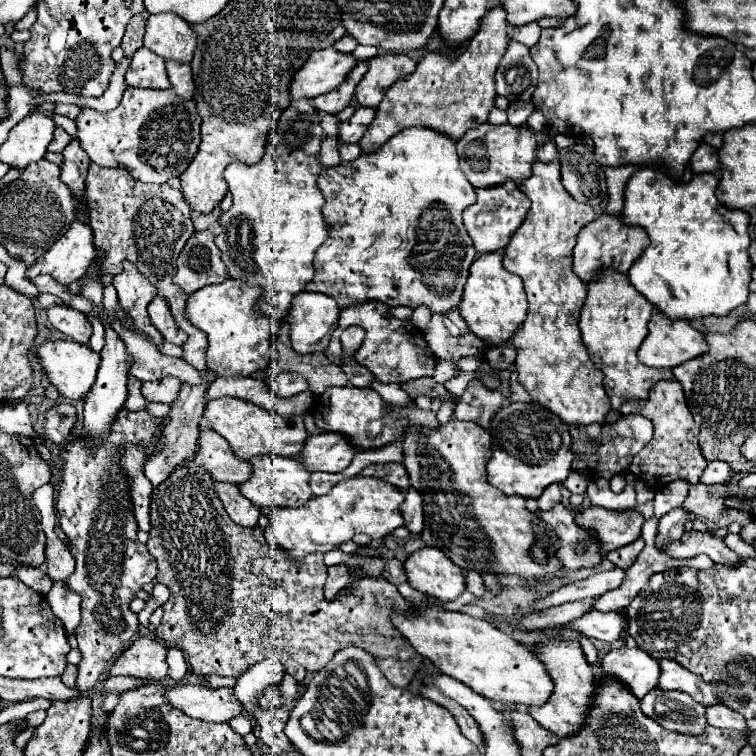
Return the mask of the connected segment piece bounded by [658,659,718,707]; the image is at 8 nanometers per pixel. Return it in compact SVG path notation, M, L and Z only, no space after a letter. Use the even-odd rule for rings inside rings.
M660 659L658 687L688 693L694 701L702 703L704 707L710 707L710 705L718 703L716 687L712 683L704 683L702 677L694 675L692 671L680 667L676 661L670 661L670 659Z

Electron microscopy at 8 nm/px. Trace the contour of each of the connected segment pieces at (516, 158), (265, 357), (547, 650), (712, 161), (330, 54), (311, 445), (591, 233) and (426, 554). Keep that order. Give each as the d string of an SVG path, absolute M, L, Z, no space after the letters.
M484 123L476 129L470 129L456 145L460 167L468 181L478 187L496 187L506 181L524 181L532 175L532 163L536 161L536 137L526 127L512 125L490 125Z
M226 279L218 285L208 285L192 295L186 301L186 319L206 333L206 365L218 375L230 377L248 377L254 371L262 371L272 361L272 331L278 327L268 315L254 311L256 299L262 295L258 287L248 287L242 281Z
M546 641L542 645L534 647L538 659L546 665L546 669L550 671L550 677L554 681L554 691L550 695L550 699L542 705L542 707L530 707L528 713L548 731L556 733L560 739L576 735L586 721L588 709L594 705L594 691L596 691L596 665L588 665L586 657L582 653L582 647L576 641Z
M702 143L696 153L690 159L692 171L694 173L718 173L720 171L720 163L718 163L718 153L716 149L712 149L710 145Z
M334 47L314 51L314 55L310 55L310 59L306 59L306 63L298 69L294 79L290 81L290 97L292 99L314 99L318 95L324 95L324 93L336 89L356 63L358 61L350 53L348 55L338 53Z
M318 433L306 439L306 447L302 447L302 455L298 461L306 467L306 471L326 471L340 473L346 469L354 457L356 449L348 443L348 439L340 433Z
M602 215L594 219L590 225L586 225L580 235L578 243L574 247L574 273L584 281L592 283L598 279L598 275L604 269L614 269L618 273L628 275L632 263L642 255L642 251L648 247L648 235L640 227L628 227L622 225L618 215Z
M422 547L410 553L404 561L404 571L416 591L442 603L454 601L466 589L460 567L434 547Z

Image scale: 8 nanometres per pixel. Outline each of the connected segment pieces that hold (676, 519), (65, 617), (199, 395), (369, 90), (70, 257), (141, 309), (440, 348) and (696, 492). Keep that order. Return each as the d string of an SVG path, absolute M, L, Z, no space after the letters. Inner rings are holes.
M684 507L672 509L664 517L658 519L658 533L656 533L656 549L662 551L662 543L672 543L674 539L680 539L684 533L684 523L688 519L688 513Z
M52 581L52 589L44 595L48 605L52 607L54 615L64 623L68 635L74 635L80 623L80 599L66 587L66 583Z
M182 385L180 399L172 403L170 409L170 421L164 427L164 449L156 455L152 455L144 465L144 475L148 481L154 481L154 487L158 487L162 481L166 481L176 469L184 467L196 453L196 441L198 441L198 423L204 413L206 405L206 385Z
M378 55L368 61L368 71L356 87L356 99L362 107L378 109L386 91L414 71L416 63L406 55Z
M74 219L70 229L34 265L28 267L26 279L32 281L38 275L50 275L58 283L70 285L86 273L94 257L96 249L90 225Z
M124 261L124 271L114 277L112 285L116 287L120 305L132 323L142 329L142 333L146 333L152 343L162 343L162 335L158 335L146 313L148 303L156 297L156 287L130 261Z
M434 313L432 319L430 319L430 329L426 331L426 341L428 341L428 347L434 351L434 355L438 359L450 359L454 361L456 369L458 369L458 361L462 357L469 355L478 355L482 353L485 348L484 342L472 335L472 337L452 337L446 327L444 327L444 315L438 315ZM473 343L477 343L474 347ZM475 348L475 350L473 350ZM475 351L475 353L470 353Z
M748 473L736 474L732 480L731 488L726 485L704 485L704 483L690 485L688 497L684 499L686 511L696 515L698 519L718 521L722 509L726 507L724 499L728 497L728 493L734 496L742 494L739 490L739 481L747 475Z

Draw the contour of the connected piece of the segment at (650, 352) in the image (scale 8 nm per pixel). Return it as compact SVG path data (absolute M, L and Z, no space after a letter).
M660 311L652 313L652 331L648 331L646 339L642 341L638 349L638 359L646 367L668 367L674 369L698 355L704 355L708 351L708 343L700 331L696 331L688 321L684 319L668 319Z

